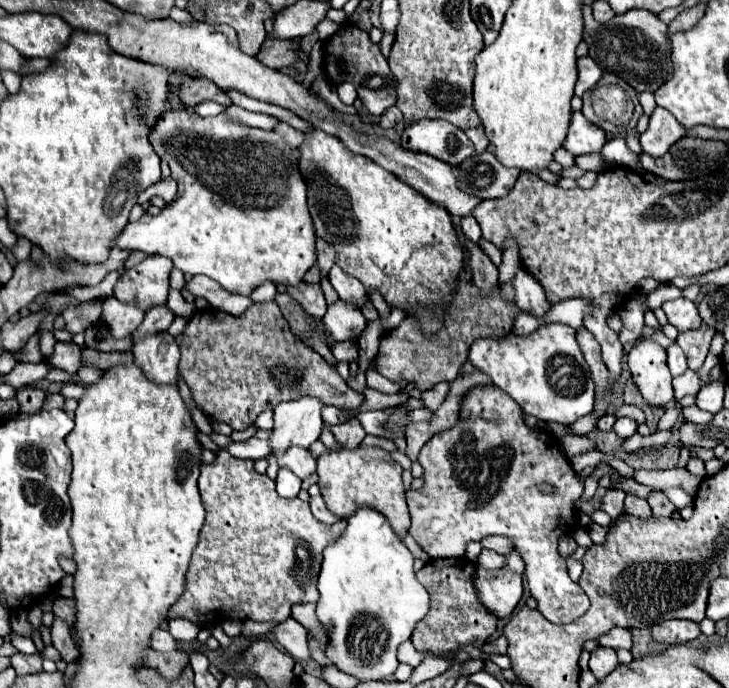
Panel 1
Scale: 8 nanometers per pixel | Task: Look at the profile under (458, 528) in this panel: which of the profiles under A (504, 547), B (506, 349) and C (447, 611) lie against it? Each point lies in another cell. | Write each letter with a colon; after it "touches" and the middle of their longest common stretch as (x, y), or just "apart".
A: touches (500, 535)
B: touches (509, 396)
C: touches (447, 557)

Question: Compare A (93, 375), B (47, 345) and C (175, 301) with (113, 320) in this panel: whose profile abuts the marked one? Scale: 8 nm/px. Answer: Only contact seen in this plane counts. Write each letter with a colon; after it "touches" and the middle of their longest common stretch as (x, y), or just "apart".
A: apart
B: apart
C: apart

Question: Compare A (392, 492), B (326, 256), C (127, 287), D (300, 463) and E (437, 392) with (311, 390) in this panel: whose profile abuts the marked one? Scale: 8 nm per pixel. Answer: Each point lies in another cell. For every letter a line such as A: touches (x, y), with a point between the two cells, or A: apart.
A: apart
B: apart
C: apart
D: apart
E: apart

